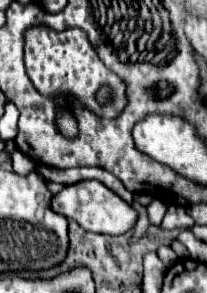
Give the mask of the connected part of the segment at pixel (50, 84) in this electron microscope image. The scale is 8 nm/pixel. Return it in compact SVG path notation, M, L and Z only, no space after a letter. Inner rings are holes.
M34 27L30 33L26 33L24 63L26 63L28 77L32 79L34 87L44 97L60 97L60 99L70 97L70 101L80 101L88 111L106 119L118 117L128 105L126 83L114 71L102 65L102 59L98 57L92 43L88 41L88 35L78 27L64 29L64 31L50 31L46 27ZM104 83L112 85L112 89L116 91L116 103L106 105L106 107L96 105L96 99L94 99L98 87Z

